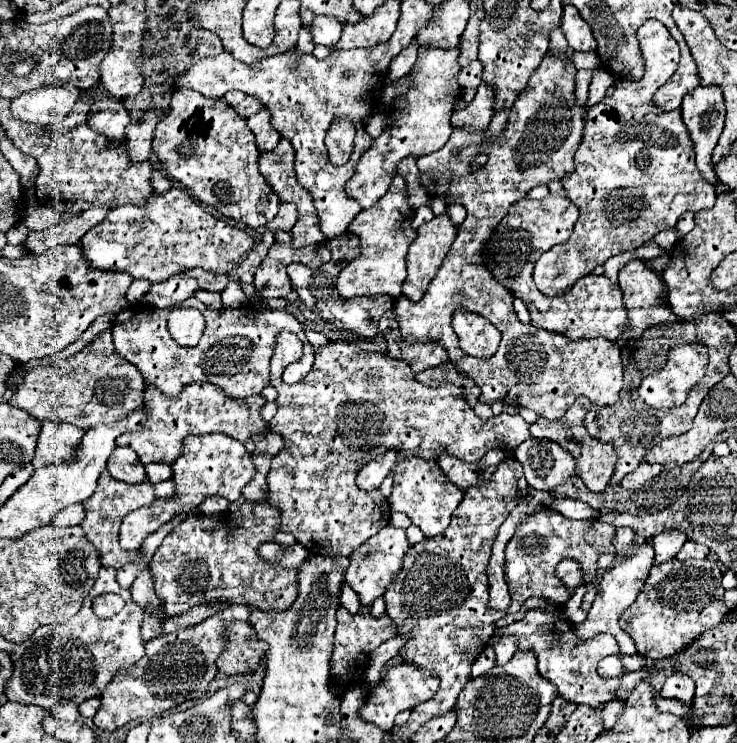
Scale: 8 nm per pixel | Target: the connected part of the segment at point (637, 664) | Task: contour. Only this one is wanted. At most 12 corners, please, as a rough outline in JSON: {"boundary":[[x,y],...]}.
{"boundary":[[638,653],[621,659],[623,674],[640,671],[650,663]]}

